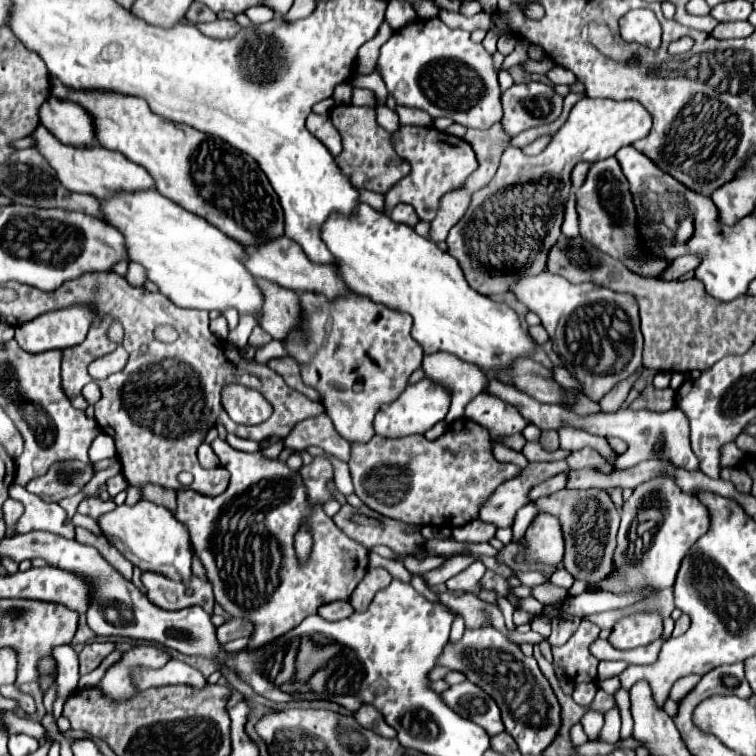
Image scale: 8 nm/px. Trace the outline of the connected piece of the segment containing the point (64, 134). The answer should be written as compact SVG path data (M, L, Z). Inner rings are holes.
M51 96L41 106L41 124L67 146L97 146L93 116L77 102Z

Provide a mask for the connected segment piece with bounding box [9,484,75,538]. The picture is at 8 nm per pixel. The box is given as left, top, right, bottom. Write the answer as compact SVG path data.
M13 484L9 494L25 506L23 516L15 522L15 532L47 530L65 538L75 538L75 524L73 520L67 520L67 514L59 504L47 504L19 484Z

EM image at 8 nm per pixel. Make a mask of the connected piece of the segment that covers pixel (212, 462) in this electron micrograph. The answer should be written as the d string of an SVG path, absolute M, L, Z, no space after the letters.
M203 442L203 444L199 446L199 450L197 450L197 456L199 456L199 462L201 462L203 466L211 466L211 468L219 466L217 454L211 450L211 446L209 446L207 442Z

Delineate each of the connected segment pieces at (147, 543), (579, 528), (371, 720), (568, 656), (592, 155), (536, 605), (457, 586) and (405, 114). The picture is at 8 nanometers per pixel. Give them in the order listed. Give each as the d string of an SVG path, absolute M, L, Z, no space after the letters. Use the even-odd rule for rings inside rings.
M147 500L135 506L123 504L107 516L103 516L99 526L107 540L113 542L113 546L117 546L123 552L123 556L127 556L127 560L131 560L143 572L155 572L175 582L189 582L189 578L193 576L193 546L189 530L167 508L151 504Z
M561 490L535 502L543 512L555 514L565 532L565 570L575 578L597 582L613 566L613 548L619 528L619 512L605 490Z
M361 706L355 712L355 718L361 726L373 730L375 734L383 736L383 738L397 738L397 732L383 720L383 716L373 708L373 706Z
M581 620L579 628L563 646L553 646L553 660L563 664L573 682L593 682L597 678L599 660L591 654L589 646L599 638L601 628L593 622Z
M593 100L577 102L567 122L555 132L547 148L537 156L527 156L521 148L507 148L501 156L495 178L485 190L471 194L471 204L462 219L449 231L447 252L459 260L469 286L483 296L511 292L511 286L523 276L541 274L547 266L551 248L561 236L565 204L571 192L571 172L579 162L599 162L633 140L647 136L651 116L641 104ZM467 226L467 236L464 228Z
M529 596L527 598L521 598L515 602L515 608L523 608L525 612L530 613L531 615L540 615L542 612L543 605L535 598Z
M475 560L469 568L465 568L463 572L459 572L457 576L447 580L447 588L451 592L471 592L475 596L479 596L485 602L495 602L495 592L491 590L483 590L479 588L479 580L485 574L485 566L481 560Z
M397 108L401 124L413 124L413 126L431 126L433 118L425 110L415 108Z

